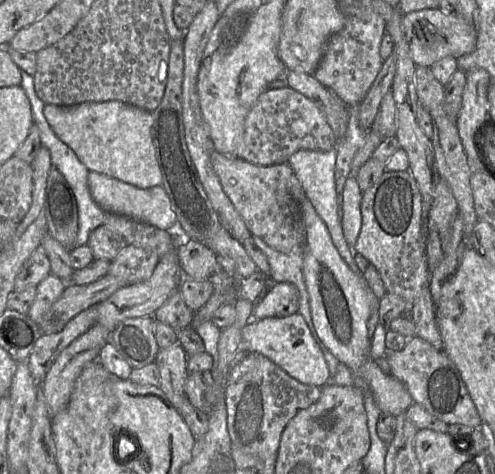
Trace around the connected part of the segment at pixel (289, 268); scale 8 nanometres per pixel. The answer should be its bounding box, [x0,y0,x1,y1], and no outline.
[253,237,344,376]

